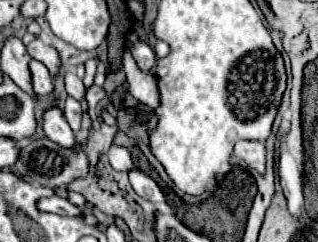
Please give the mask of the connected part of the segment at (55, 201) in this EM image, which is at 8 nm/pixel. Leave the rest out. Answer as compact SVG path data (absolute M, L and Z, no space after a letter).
M50 196L50 198L42 198L38 202L38 208L44 212L54 212L60 216L66 216L66 200L62 196Z

